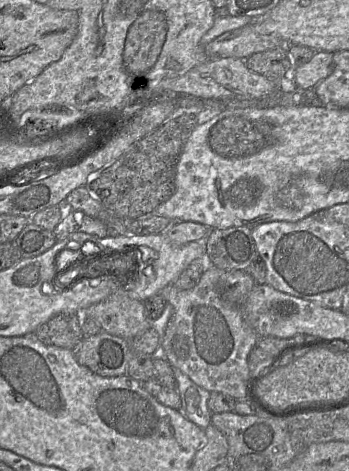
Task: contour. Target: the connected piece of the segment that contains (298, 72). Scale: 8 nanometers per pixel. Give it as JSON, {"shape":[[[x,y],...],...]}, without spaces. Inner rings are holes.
{"shape":[[[316,51],[309,62],[292,69],[292,74],[298,87],[309,89],[314,88],[327,78],[332,71],[333,54],[325,51]]]}

